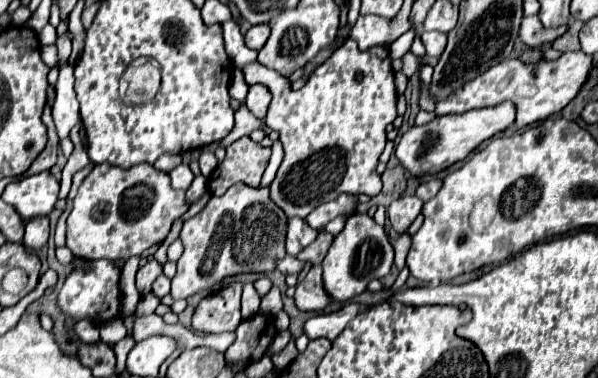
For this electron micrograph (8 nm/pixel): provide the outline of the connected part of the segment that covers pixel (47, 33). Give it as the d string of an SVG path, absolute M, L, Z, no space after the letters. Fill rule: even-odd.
M47 24L47 26L41 30L41 34L39 34L39 42L41 42L43 46L55 44L55 42L57 42L57 30L55 30L55 26Z

